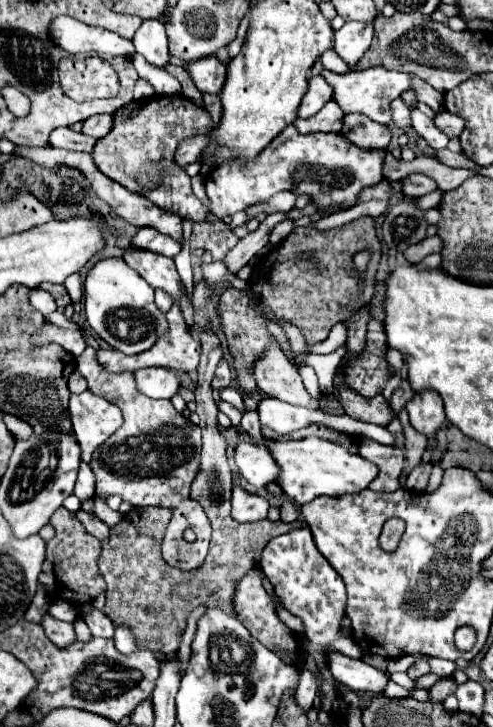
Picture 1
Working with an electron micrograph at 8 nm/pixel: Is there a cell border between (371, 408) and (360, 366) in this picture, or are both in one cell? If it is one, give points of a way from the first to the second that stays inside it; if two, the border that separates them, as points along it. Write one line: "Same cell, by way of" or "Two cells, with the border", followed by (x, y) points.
Two cells, with the border (344, 362), (342, 370), (344, 384), (349, 389), (356, 391), (360, 396), (366, 398), (373, 398), (375, 395), (381, 394)

